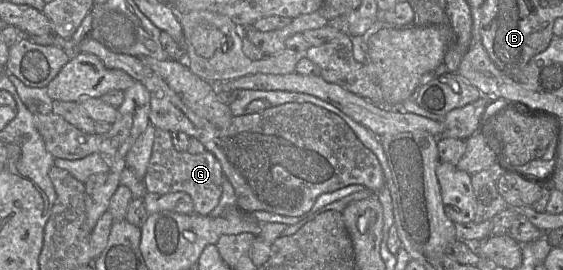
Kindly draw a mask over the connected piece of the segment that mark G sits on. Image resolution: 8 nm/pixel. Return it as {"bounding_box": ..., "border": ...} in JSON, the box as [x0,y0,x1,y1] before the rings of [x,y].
{"bounding_box":[144,128,224,215],"border":[[[156,128],[152,155],[144,177],[147,192],[168,194],[185,192],[193,200],[194,213],[209,215],[219,203],[223,190],[224,173],[217,158],[207,150],[200,154],[176,150],[172,142],[172,133]]]}

